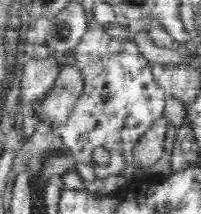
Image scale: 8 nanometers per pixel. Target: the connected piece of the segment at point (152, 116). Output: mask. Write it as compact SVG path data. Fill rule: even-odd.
M94 29L86 37L82 37L82 41L76 45L76 59L80 65L78 71L81 72L85 87L80 99L77 99L72 113L59 130L61 139L75 157L75 161L92 165L98 179L107 179L110 175L121 178L129 175L134 166L134 156L132 155L134 145L158 119L163 117L163 111L167 106L167 95L156 84L150 63L141 54L138 55L136 43L128 41L128 39L124 39L126 41L124 43L124 41L118 41L122 37L116 37L116 39L112 39L112 37L112 35L104 33L102 29ZM98 146L106 148L111 155L107 166L96 164L92 160L92 151Z

